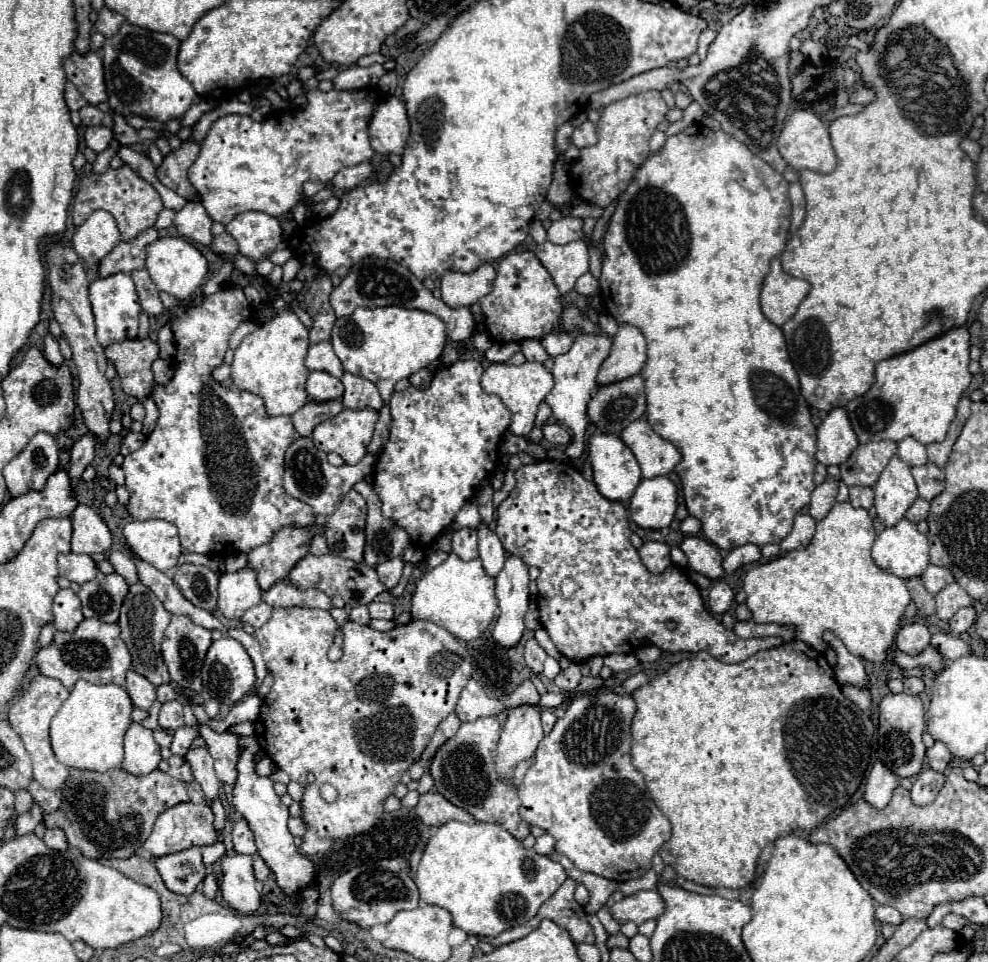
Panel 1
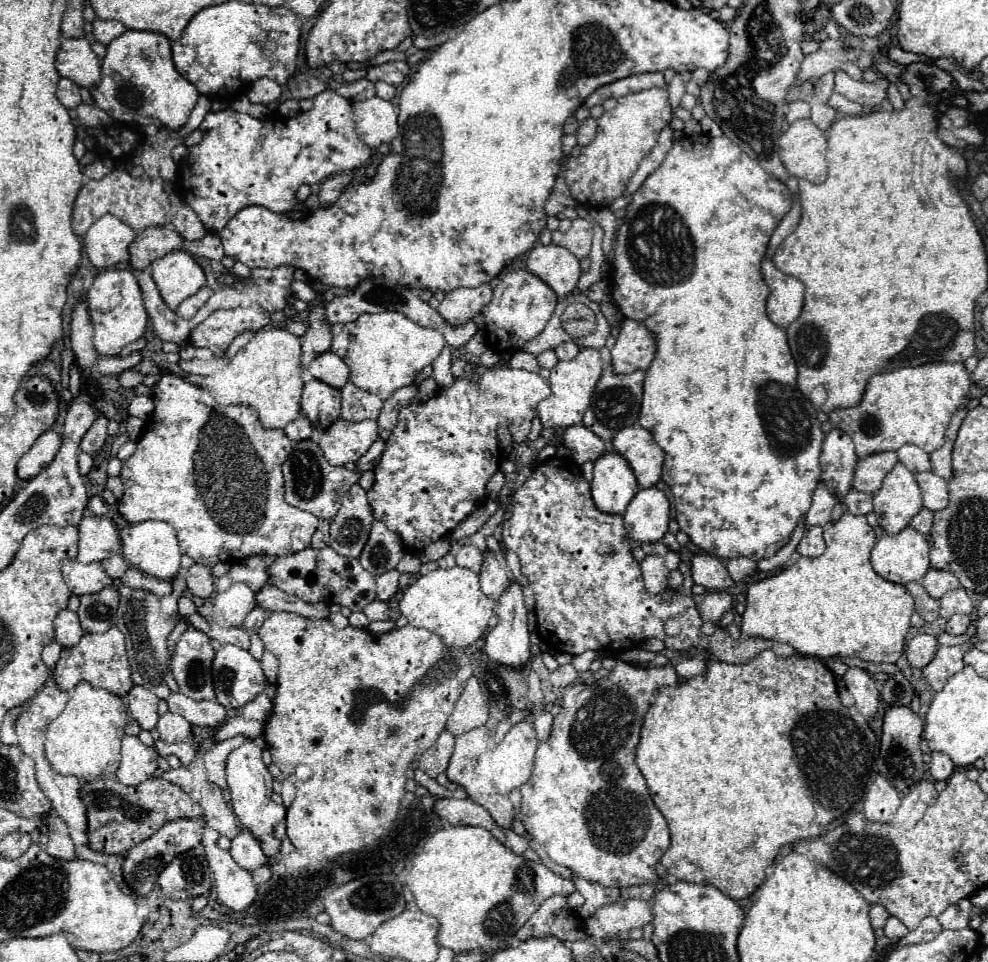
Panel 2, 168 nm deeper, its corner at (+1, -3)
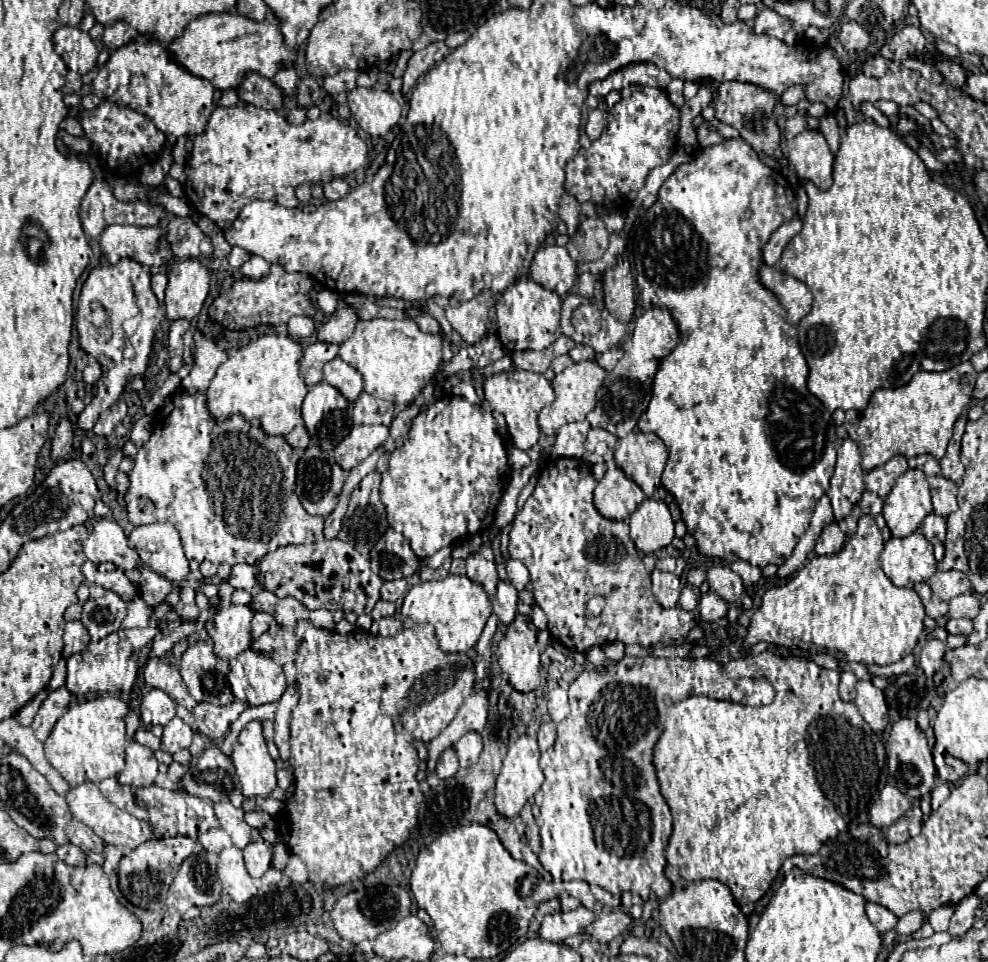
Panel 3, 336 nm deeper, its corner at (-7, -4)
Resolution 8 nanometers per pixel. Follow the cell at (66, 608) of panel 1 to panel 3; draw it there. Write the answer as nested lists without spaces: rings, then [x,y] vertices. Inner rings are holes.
[[[72,620],[72,622],[66,622],[66,628],[64,628],[64,650],[62,650],[62,656],[68,658],[76,652],[82,652],[90,642],[90,636],[88,636],[88,630],[84,628],[84,624],[80,620]]]

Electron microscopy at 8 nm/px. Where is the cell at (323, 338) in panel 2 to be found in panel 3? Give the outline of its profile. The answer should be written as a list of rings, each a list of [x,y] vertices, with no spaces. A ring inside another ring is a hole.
[[[314,342],[306,348],[300,360],[300,376],[308,386],[318,384],[322,380],[322,366],[330,362],[338,354],[338,344],[328,342]]]

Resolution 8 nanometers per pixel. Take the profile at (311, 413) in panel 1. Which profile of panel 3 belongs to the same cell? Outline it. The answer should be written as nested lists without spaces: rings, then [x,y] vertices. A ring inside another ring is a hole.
[[[298,424],[288,436],[286,436],[286,442],[294,448],[306,448],[308,442],[310,442],[310,436],[308,436],[308,430],[304,428],[304,424]]]

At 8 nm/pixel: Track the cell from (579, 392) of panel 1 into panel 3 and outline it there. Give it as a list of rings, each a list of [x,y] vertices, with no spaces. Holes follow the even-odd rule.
[[[584,360],[584,362],[576,362],[572,364],[570,368],[562,370],[560,374],[556,374],[556,378],[552,380],[552,388],[556,392],[556,400],[546,406],[540,416],[538,416],[538,426],[544,434],[552,436],[556,434],[556,430],[562,426],[562,424],[568,424],[568,422],[584,422],[586,420],[586,414],[594,408],[596,404],[596,392],[598,388],[602,386],[606,378],[606,370],[600,368],[594,360]]]

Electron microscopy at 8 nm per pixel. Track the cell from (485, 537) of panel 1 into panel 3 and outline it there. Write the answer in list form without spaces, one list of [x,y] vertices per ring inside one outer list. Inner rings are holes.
[[[498,580],[492,608],[494,608],[494,614],[500,618],[500,622],[506,626],[516,616],[516,600],[518,600],[518,590],[508,580]]]

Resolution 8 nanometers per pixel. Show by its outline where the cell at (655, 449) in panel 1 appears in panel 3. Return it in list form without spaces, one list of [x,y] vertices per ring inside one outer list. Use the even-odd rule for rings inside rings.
[[[634,430],[616,442],[614,460],[618,468],[622,468],[624,474],[644,490],[646,496],[652,496],[660,486],[668,450],[656,434]]]

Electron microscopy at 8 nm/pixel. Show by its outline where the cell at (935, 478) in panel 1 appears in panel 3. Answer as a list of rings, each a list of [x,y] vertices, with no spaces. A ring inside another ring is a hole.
[[[928,476],[928,484],[930,484],[930,492],[932,492],[932,504],[934,504],[934,514],[946,518],[948,514],[956,512],[958,502],[956,502],[956,494],[958,494],[958,486],[944,478],[944,476]]]

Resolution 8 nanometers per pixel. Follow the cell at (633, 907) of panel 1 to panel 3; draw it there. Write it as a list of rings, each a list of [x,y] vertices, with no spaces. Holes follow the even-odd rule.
[[[608,910],[604,912],[600,918],[596,918],[590,926],[588,926],[588,934],[590,938],[602,942],[602,944],[608,944],[610,940],[626,934],[628,926],[632,924],[632,916],[622,912],[622,910]]]

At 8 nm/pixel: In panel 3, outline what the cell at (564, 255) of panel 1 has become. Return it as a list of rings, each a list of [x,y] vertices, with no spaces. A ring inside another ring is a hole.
[[[546,246],[536,252],[530,266],[530,276],[544,288],[550,288],[564,298],[576,284],[578,270],[564,246]]]

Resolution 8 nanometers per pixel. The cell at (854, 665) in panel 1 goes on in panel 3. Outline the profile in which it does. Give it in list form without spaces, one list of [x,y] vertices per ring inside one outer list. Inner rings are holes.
[[[860,680],[856,684],[856,700],[854,700],[854,704],[858,706],[862,718],[872,726],[874,732],[884,730],[890,723],[884,694],[872,682]]]

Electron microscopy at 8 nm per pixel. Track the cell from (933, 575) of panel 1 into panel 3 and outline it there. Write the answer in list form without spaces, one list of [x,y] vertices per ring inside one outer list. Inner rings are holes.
[[[938,570],[928,580],[928,584],[930,584],[932,592],[944,602],[950,602],[954,596],[960,596],[964,592],[972,592],[972,584],[964,576],[964,572],[958,572],[958,570],[948,570],[948,572]]]

